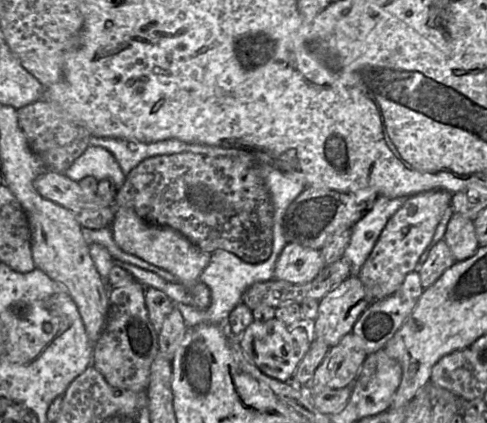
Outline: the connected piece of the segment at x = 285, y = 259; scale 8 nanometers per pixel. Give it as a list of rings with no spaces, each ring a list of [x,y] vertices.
[[[286,243],[275,264],[274,277],[294,284],[312,281],[325,267],[320,250]]]

